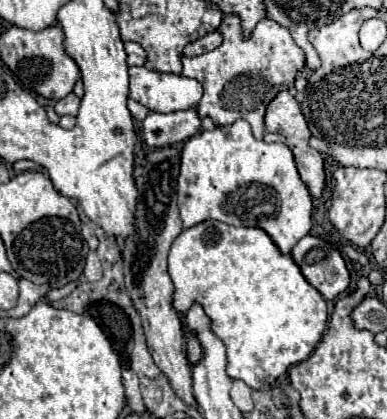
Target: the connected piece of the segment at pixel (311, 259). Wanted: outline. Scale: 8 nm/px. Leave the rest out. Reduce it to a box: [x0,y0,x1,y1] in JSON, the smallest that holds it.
[291,236,351,300]

